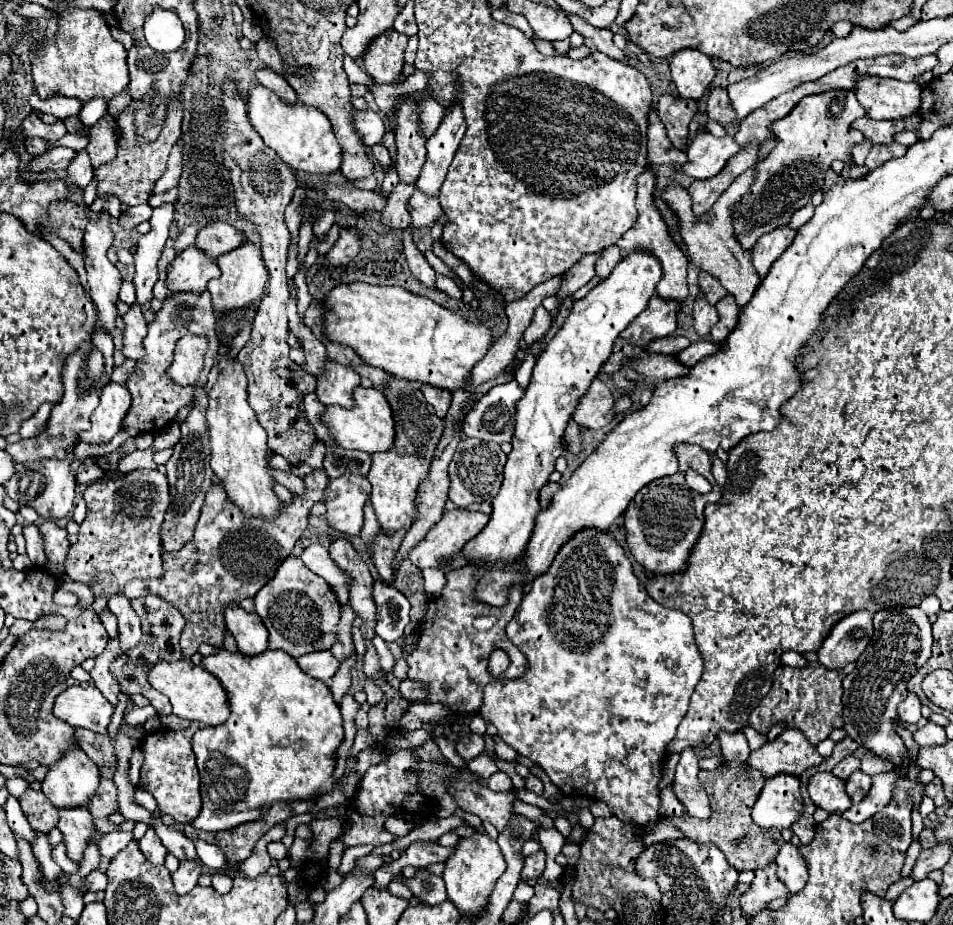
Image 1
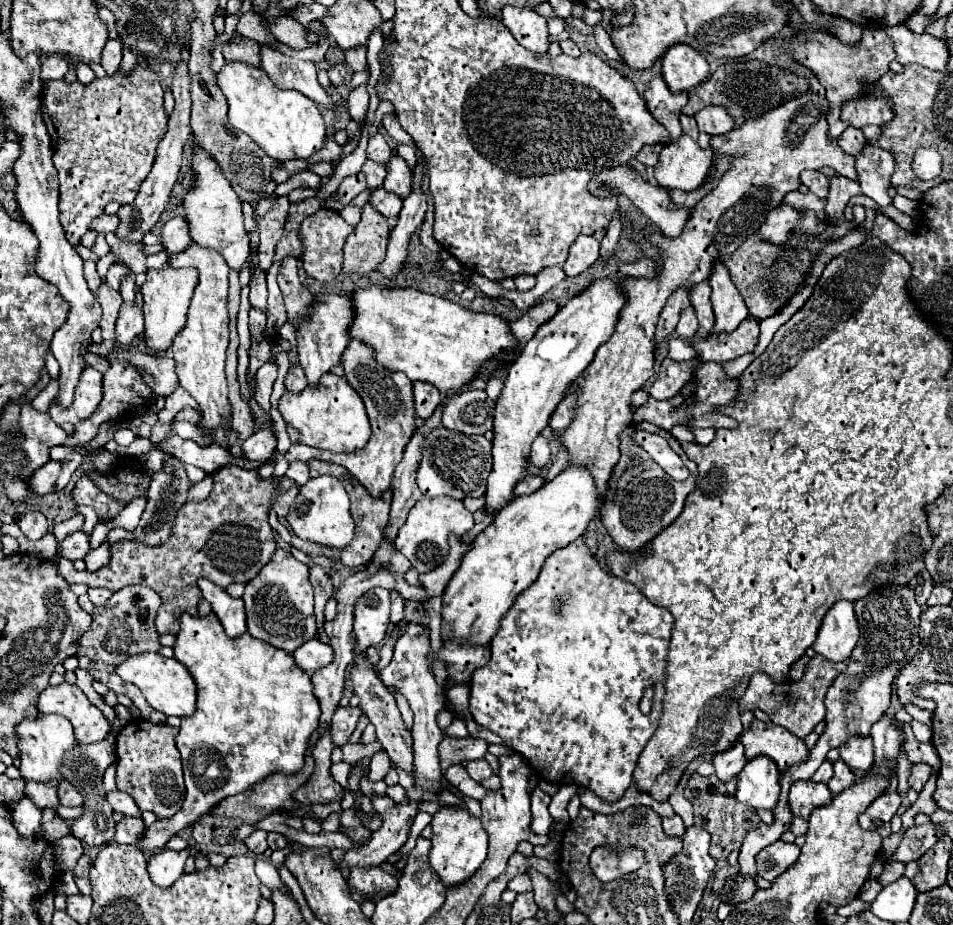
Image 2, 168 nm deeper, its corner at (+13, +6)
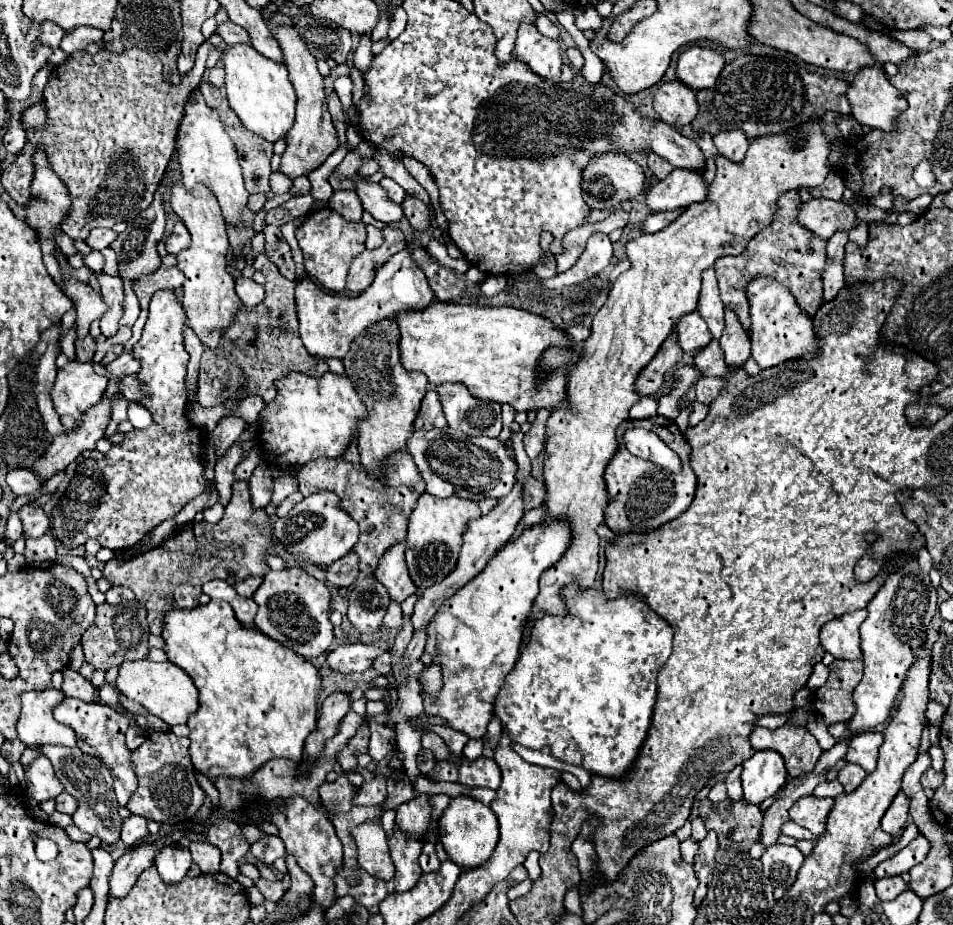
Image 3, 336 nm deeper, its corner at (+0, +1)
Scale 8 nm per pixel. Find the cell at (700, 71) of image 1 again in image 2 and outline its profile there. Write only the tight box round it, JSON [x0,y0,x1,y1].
[661,44,709,92]

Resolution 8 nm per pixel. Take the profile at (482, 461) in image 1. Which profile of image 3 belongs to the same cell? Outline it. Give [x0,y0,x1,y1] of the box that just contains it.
[406,427,516,501]

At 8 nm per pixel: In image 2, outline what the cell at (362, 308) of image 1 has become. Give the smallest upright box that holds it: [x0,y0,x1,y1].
[347,288,515,394]

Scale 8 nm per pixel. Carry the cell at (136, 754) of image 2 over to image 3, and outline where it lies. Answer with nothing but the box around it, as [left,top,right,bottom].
[126,733,206,825]

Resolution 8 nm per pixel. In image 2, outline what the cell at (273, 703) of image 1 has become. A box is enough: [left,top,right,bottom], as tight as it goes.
[141,614,319,850]

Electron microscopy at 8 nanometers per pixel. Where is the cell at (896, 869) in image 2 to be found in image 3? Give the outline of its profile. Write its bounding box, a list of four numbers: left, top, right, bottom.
[874,877,910,901]

